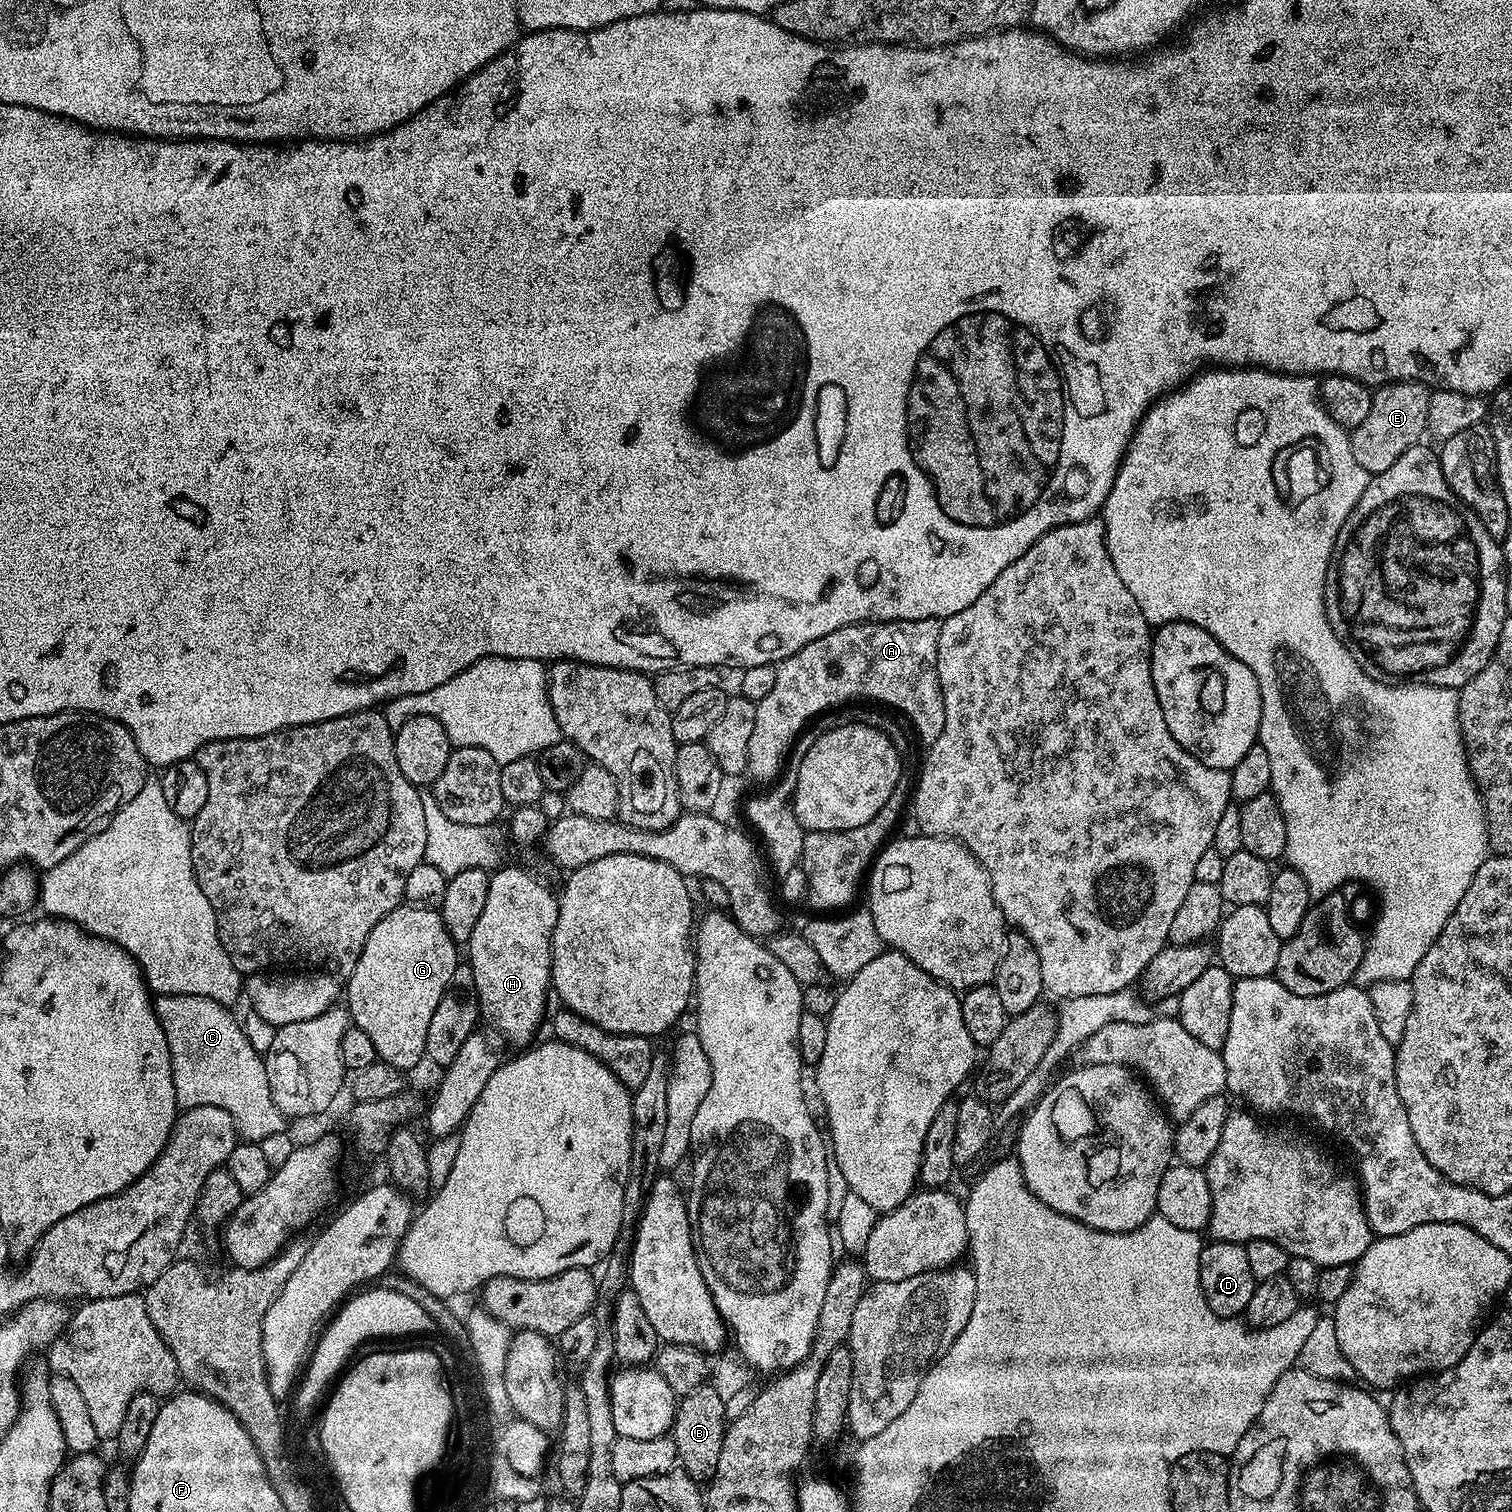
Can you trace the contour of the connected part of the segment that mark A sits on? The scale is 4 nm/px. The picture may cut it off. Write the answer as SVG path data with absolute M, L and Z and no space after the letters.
M885 620L883 622L865 622L862 624L847 624L845 628L834 630L830 634L826 634L822 638L818 638L814 642L810 642L806 646L802 646L802 650L798 650L794 654L790 654L785 660L779 661L776 673L777 680L774 682L772 693L766 698L762 698L756 705L756 713L754 714L754 730L750 733L750 748L748 750L748 772L756 780L775 781L781 775L782 769L785 767L784 755L792 748L792 743L796 740L796 735L807 726L808 720L815 718L819 712L824 712L827 708L832 708L835 704L844 704L847 700L881 700L884 704L889 704L892 708L897 708L904 716L912 719L912 724L916 727L916 732L925 740L925 745L931 746L938 738L938 734L942 734L942 726L946 726L946 706L942 702L942 690L938 682L938 634L940 633L939 620Z

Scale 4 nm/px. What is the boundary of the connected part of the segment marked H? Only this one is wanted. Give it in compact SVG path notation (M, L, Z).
M497 867L490 875L486 907L466 945L466 963L474 974L481 1017L488 1019L510 1043L528 1046L540 1023L546 1020L544 1007L552 983L552 935L560 902L557 893L552 893L534 873L504 867Z

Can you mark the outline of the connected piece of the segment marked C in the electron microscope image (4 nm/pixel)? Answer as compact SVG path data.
M200 995L159 996L155 999L154 1007L170 1046L175 1100L181 1111L196 1109L198 1106L218 1106L219 1109L225 1109L234 1118L239 1137L249 1143L261 1143L270 1134L287 1131L287 1117L281 1114L270 1098L263 1055L250 1044L241 1021L232 1016L231 1009Z

